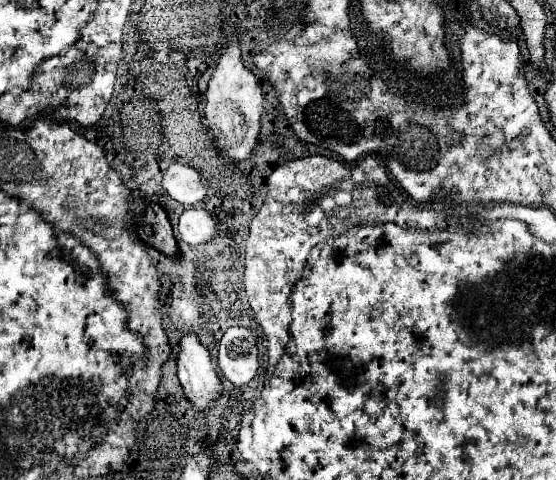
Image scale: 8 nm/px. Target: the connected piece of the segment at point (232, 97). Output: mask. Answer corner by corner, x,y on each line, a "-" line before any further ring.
236,33
230,37
230,45
226,53
218,59
218,65
212,73
212,79
206,89
206,121
216,137
216,145
226,158
239,163
250,157
256,137
260,131
260,115
262,115
262,91
258,77
244,65
240,41

